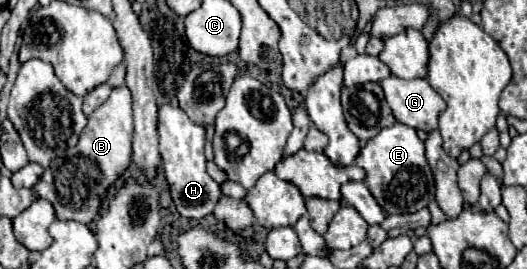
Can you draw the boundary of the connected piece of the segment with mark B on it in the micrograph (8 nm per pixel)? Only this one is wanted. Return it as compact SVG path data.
M113 88L107 102L103 102L91 116L81 132L77 150L67 150L63 158L55 158L53 166L45 168L41 182L33 188L37 198L45 198L55 206L59 220L77 220L83 224L93 222L97 216L101 198L113 180L131 162L131 138L133 138L133 102L129 88Z

